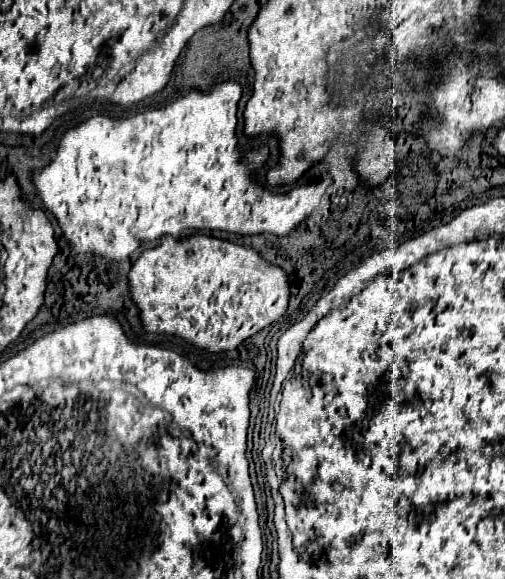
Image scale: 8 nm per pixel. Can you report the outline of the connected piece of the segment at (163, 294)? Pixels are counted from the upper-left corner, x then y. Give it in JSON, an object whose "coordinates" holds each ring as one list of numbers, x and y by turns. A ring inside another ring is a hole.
{"coordinates":[[211,236,165,240,145,250,129,272,129,294,139,310,141,330,147,334,171,334,207,352,231,352,247,338,277,322,289,308,289,278,283,268,267,262,255,250]]}

